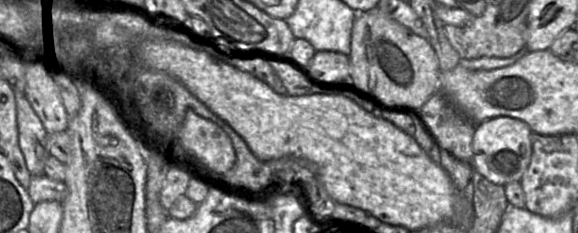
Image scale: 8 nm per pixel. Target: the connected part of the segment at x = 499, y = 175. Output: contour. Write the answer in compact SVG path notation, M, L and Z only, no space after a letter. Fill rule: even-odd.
M500 116L477 124L472 141L472 165L490 182L506 186L508 183L520 181L527 170L532 154L534 133L522 120Z

